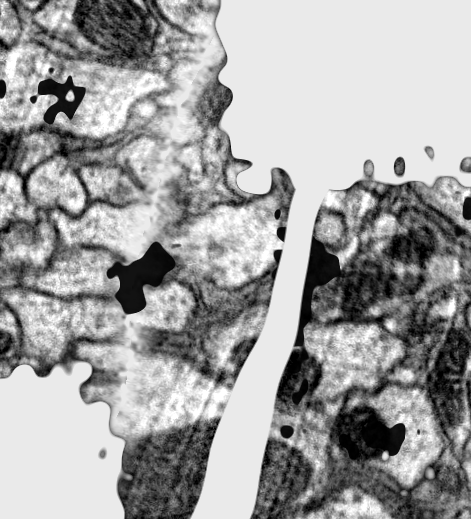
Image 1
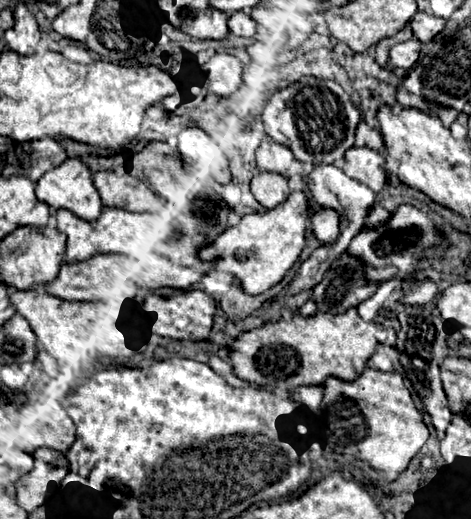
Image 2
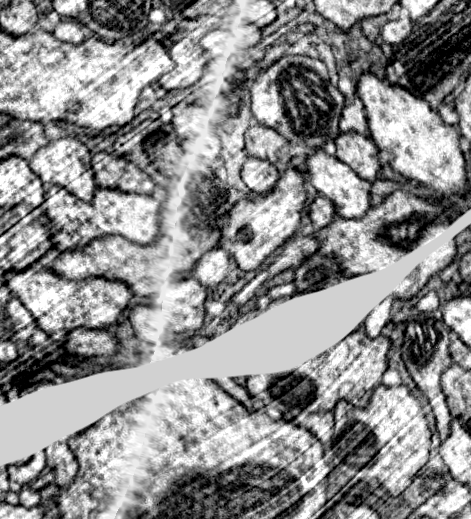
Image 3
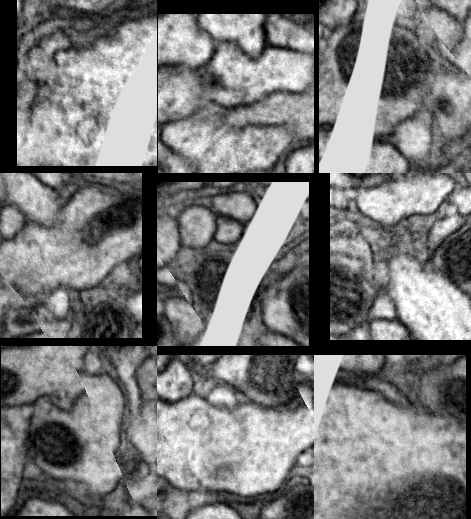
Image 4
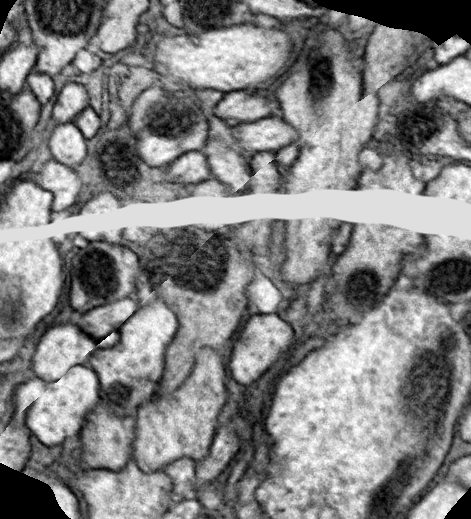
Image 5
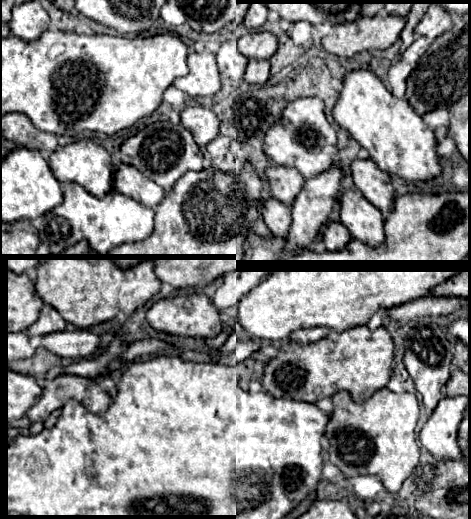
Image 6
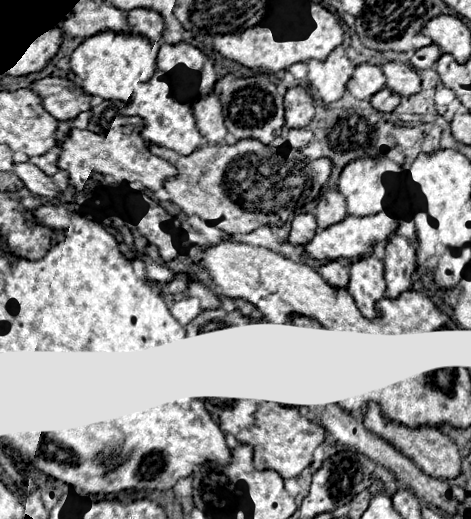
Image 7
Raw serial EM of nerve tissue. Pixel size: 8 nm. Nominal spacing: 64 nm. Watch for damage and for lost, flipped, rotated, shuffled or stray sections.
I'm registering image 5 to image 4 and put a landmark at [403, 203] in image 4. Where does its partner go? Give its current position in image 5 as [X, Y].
[125, 18]

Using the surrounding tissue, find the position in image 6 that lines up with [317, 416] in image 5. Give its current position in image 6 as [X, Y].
[163, 406]

